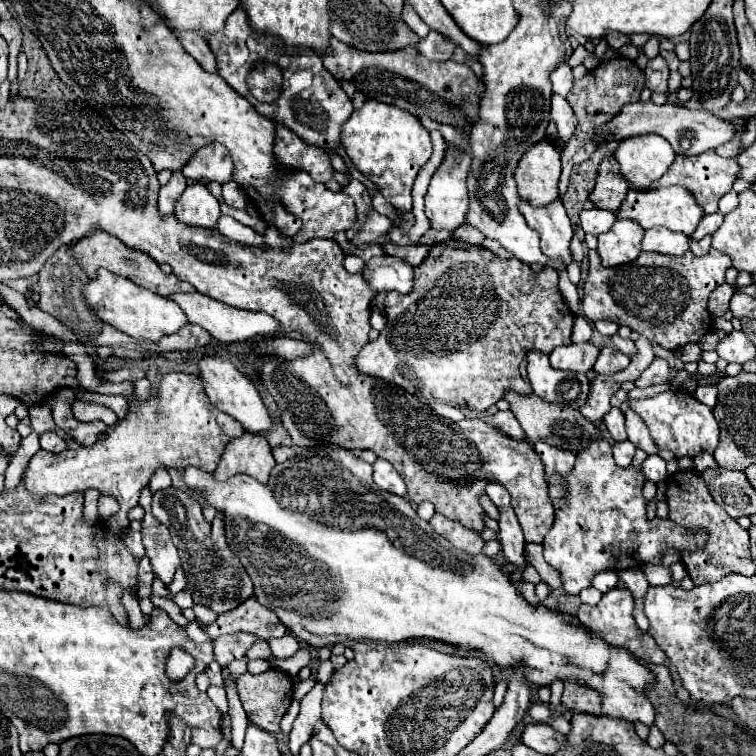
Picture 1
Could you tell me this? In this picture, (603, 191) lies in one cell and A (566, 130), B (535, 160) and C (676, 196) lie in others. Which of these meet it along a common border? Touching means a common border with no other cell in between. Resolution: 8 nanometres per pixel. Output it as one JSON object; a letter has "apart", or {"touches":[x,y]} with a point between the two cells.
{"A":"apart","B":"apart","C":{"touches":[622,202]}}

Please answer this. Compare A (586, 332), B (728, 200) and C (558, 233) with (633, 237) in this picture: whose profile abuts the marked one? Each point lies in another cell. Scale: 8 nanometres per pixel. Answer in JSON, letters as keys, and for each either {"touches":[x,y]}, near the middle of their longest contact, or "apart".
{"A":"apart","B":"apart","C":"apart"}

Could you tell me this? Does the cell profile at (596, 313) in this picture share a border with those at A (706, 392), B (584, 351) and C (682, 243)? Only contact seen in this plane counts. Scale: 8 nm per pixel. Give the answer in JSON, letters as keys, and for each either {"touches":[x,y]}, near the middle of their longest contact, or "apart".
{"A":"apart","B":"apart","C":{"touches":[665,254]}}

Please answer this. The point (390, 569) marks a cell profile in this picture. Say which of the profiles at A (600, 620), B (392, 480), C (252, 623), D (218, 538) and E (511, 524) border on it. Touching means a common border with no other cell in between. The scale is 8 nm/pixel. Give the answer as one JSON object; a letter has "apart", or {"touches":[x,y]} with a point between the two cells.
{"A":{"touches":[607,641]},"B":{"touches":[382,488]},"C":{"touches":[273,612]},"D":{"touches":[224,527]},"E":{"touches":[512,582]}}

